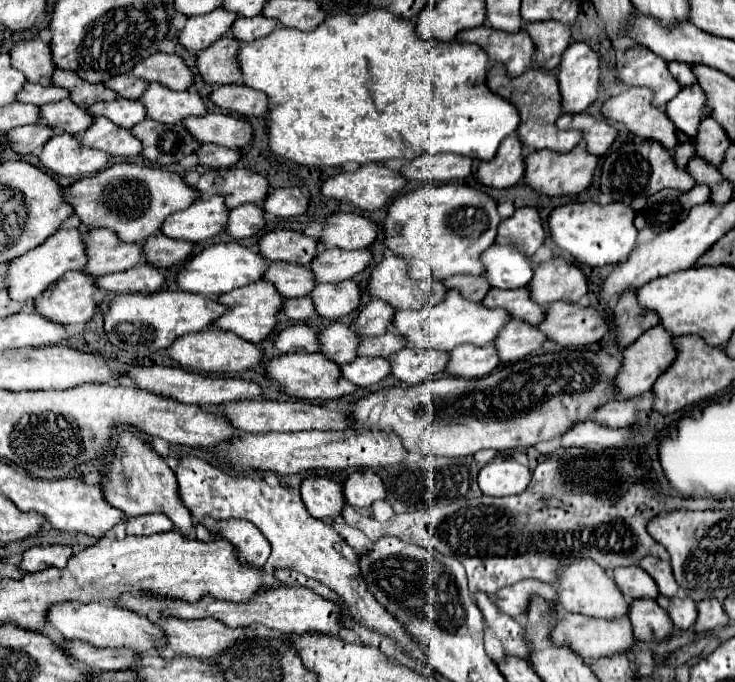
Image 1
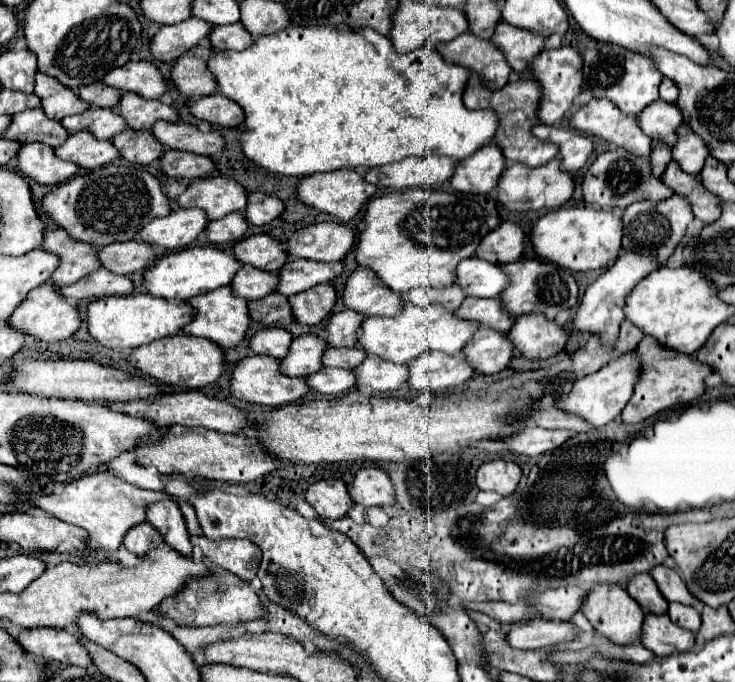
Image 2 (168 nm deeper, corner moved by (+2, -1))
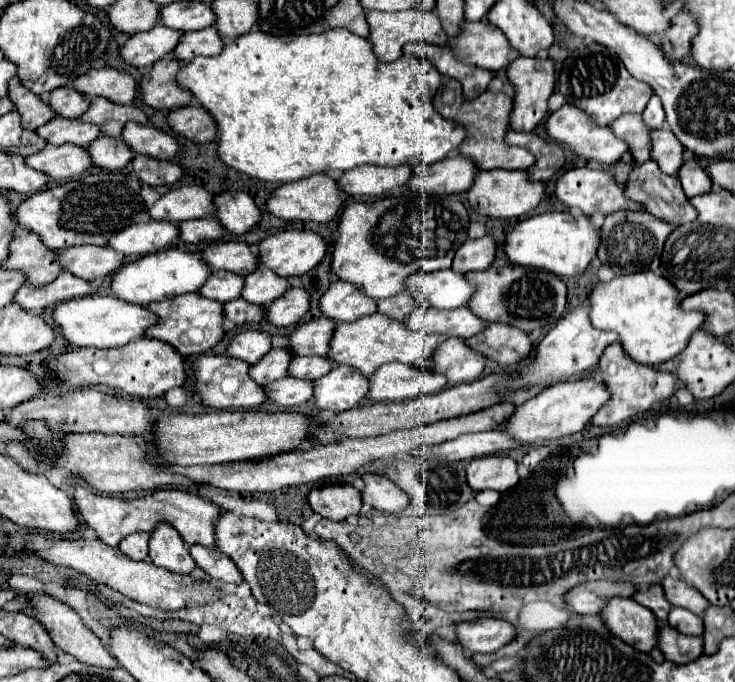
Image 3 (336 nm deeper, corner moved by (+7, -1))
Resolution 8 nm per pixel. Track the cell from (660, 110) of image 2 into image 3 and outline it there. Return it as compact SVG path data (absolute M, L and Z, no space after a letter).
M621 115L611 123L611 131L615 137L623 139L629 147L629 153L633 155L635 163L645 163L649 159L651 139L649 139L649 127L643 123L641 115Z

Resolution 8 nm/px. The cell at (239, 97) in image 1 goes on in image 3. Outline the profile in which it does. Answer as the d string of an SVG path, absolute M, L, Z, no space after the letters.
M199 105L171 111L167 115L167 123L175 133L183 135L195 145L205 145L215 139L215 123L211 123L211 115L207 115L207 111L203 111Z

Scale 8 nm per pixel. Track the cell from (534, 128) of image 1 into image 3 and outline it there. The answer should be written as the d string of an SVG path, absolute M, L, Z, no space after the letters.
M485 91L479 97L465 101L455 117L455 123L459 123L465 129L465 139L459 145L459 153L463 157L469 157L475 167L481 169L517 169L517 171L525 171L531 167L533 163L533 155L527 153L527 149L523 147L509 147L503 141L503 135L509 129L509 113L513 107L513 99L505 93L491 93Z

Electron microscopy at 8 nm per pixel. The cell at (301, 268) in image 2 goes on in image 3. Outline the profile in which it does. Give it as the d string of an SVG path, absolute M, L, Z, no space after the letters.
M257 267L253 273L245 277L241 297L247 303L267 307L267 303L273 303L279 297L279 293L283 293L287 287L289 287L287 279L275 279L271 271L267 271L265 267Z

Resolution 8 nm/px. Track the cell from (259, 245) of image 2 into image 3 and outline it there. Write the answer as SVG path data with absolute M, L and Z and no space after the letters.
M229 241L229 243L211 243L203 249L203 261L211 269L229 271L235 275L249 275L257 263L255 255L249 251L247 243L241 241Z

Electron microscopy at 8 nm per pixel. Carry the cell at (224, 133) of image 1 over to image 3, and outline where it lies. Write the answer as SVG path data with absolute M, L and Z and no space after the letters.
M127 123L123 127L121 139L131 147L133 153L147 155L153 159L169 161L175 157L175 151L177 151L177 141L171 135L159 131L151 125Z

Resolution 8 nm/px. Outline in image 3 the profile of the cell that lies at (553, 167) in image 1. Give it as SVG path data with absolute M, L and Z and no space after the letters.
M491 169L491 171L479 171L475 175L473 185L467 191L469 205L475 213L485 217L497 217L497 219L509 219L509 217L521 217L535 209L539 201L545 197L545 185L543 183L531 183L527 179L525 171L507 171L507 169Z

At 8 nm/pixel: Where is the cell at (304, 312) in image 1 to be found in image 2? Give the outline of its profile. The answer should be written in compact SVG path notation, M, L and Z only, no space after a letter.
M272 293L264 299L250 303L250 317L252 321L262 321L264 325L276 325L292 319L292 307L288 303L288 297Z

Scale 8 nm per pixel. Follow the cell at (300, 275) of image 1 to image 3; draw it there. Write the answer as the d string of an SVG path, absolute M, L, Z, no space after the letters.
M211 271L205 285L197 293L201 297L225 303L239 297L239 287L243 287L243 277L229 275L225 271Z

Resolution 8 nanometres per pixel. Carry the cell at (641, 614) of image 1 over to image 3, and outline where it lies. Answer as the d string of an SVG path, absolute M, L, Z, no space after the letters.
M663 627L659 631L659 649L665 653L667 661L673 663L691 663L703 655L703 639L687 637L673 627Z

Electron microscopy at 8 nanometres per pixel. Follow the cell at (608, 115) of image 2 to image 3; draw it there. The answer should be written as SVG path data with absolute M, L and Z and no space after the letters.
M563 105L561 109L557 109L555 113L549 115L549 119L545 121L545 133L557 141L561 147L565 147L569 153L573 153L579 159L585 161L597 161L601 165L613 165L617 163L617 159L627 151L627 145L621 139L615 139L615 135L611 135L609 127L599 127L595 123L591 123L591 119L587 119L587 115L583 115L583 111L579 111L577 107L571 105Z

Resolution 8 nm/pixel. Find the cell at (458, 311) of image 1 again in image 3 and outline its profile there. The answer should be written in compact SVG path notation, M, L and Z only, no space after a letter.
M367 315L355 323L337 323L333 337L329 341L329 353L327 357L337 365L349 365L357 369L361 375L371 375L375 367L381 367L383 363L399 361L413 365L419 359L429 359L431 351L439 345L439 335L423 335L423 333L411 333L403 327L403 323L391 323L391 319L383 319L383 315Z

